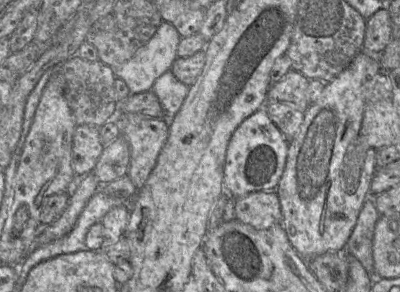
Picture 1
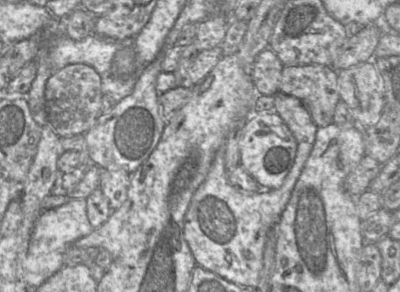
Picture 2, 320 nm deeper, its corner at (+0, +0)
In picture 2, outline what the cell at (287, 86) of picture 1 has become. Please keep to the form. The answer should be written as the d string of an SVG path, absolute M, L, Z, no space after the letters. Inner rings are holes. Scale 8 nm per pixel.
M322 64L284 65L279 91L299 99L317 127L327 126L340 100L337 72Z

